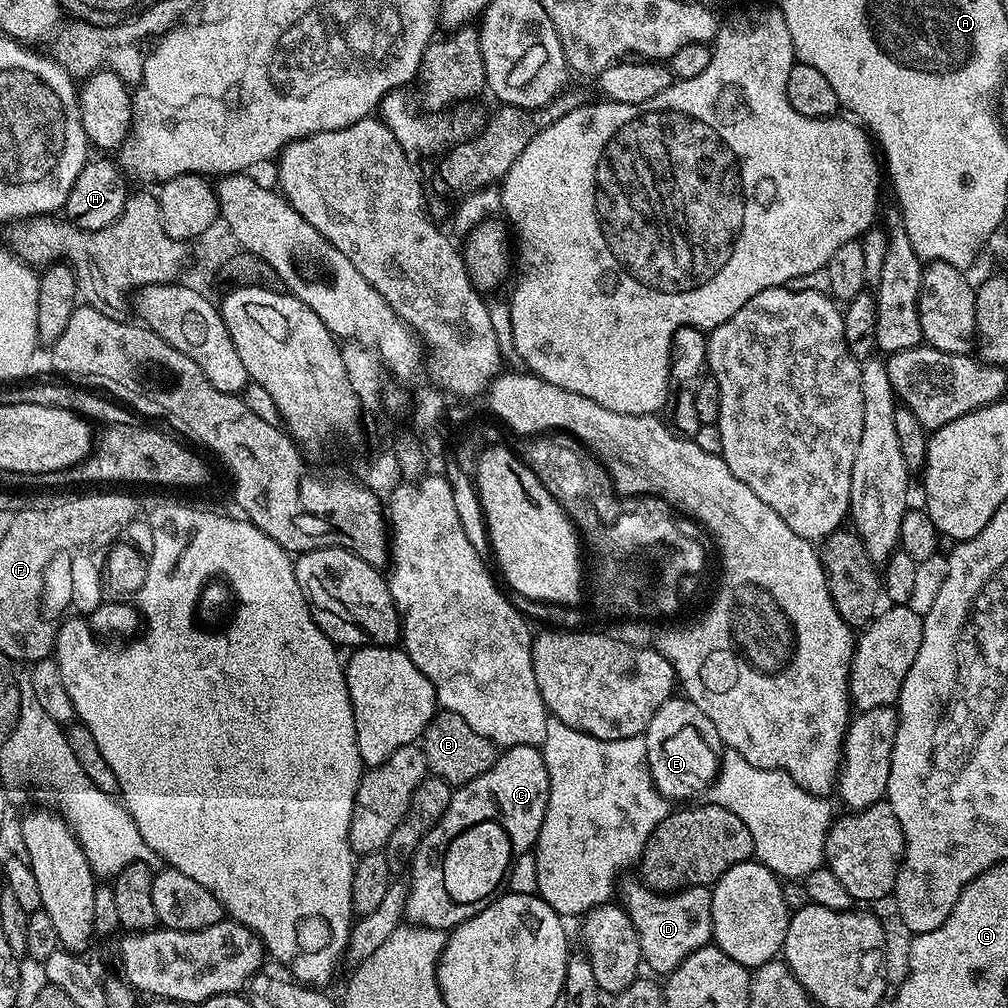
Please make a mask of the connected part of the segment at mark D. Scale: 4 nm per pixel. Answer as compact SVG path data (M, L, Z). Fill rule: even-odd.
M639 879L626 880L619 885L618 896L621 896L622 907L640 936L640 959L647 967L649 964L654 971L667 974L694 950L713 943L711 887L696 884L693 888L681 888L678 892L665 894L647 888Z

